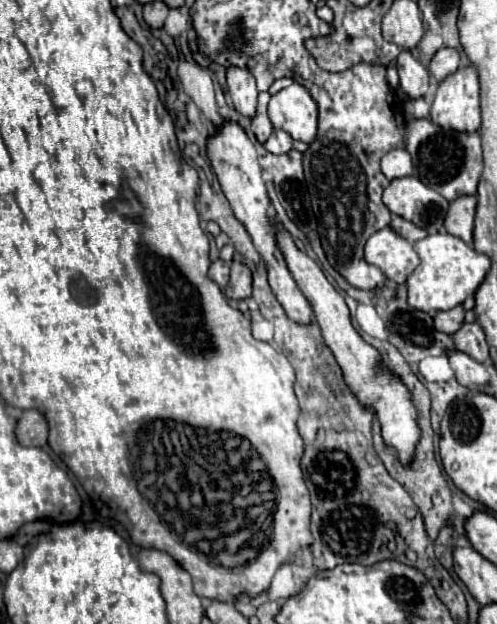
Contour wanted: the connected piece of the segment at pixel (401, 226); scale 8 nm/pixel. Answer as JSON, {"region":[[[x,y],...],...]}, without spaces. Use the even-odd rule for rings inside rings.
{"region":[[[393,216],[393,220],[391,220],[391,228],[393,228],[401,238],[405,238],[405,240],[411,242],[411,244],[427,236],[427,232],[425,232],[423,228],[415,226],[413,222],[407,222],[405,218],[399,218],[399,216]]]}

